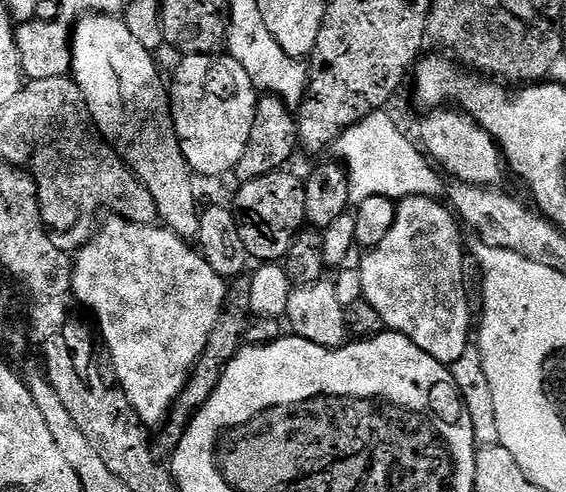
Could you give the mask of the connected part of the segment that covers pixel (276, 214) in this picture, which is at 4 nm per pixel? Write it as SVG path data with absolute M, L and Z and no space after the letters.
M288 171L270 173L252 181L242 182L235 193L233 212L237 219L237 231L245 243L248 258L259 263L279 263L286 258L289 247L307 225L305 215L305 181Z

